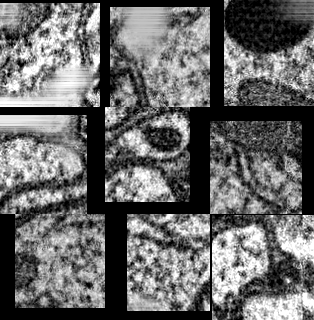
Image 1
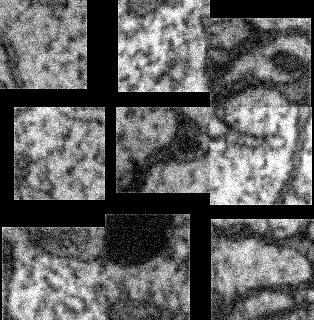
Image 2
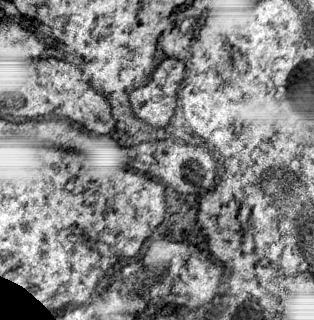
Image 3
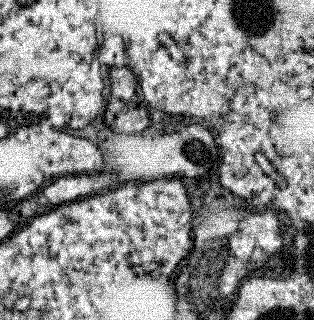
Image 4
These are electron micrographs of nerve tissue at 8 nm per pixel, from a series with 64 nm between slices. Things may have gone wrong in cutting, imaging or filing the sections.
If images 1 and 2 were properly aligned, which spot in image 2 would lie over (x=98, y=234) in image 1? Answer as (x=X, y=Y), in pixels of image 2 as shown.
(x=97, y=125)

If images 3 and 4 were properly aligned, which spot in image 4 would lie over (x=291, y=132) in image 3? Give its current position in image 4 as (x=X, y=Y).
(x=254, y=64)

